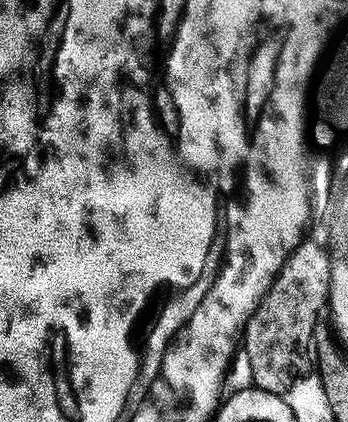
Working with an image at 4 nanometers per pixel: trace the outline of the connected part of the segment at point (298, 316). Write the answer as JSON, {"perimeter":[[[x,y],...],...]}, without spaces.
{"perimeter":[[[305,238],[288,255],[272,279],[260,305],[242,329],[242,352],[248,355],[251,383],[257,388],[284,396],[297,375],[296,363],[313,343],[320,311],[325,311],[330,286],[329,249],[323,243]]]}

